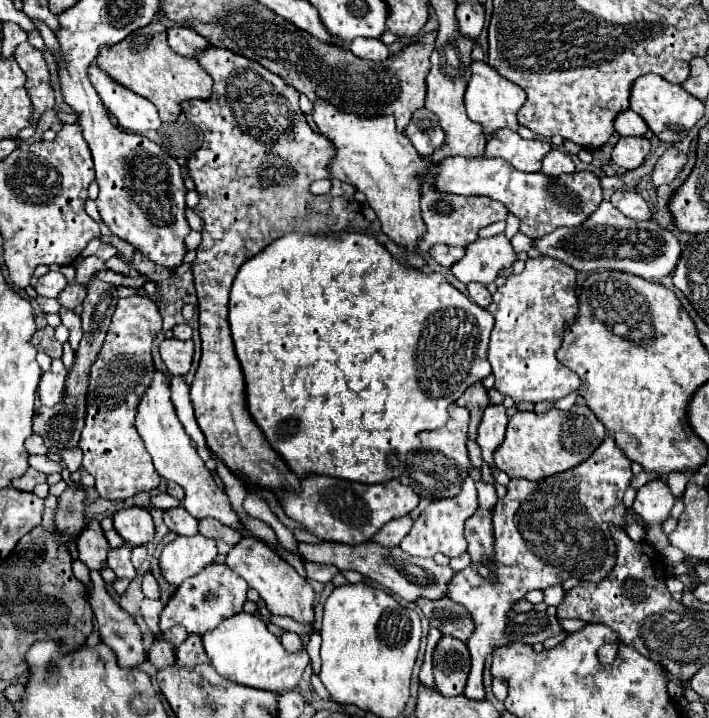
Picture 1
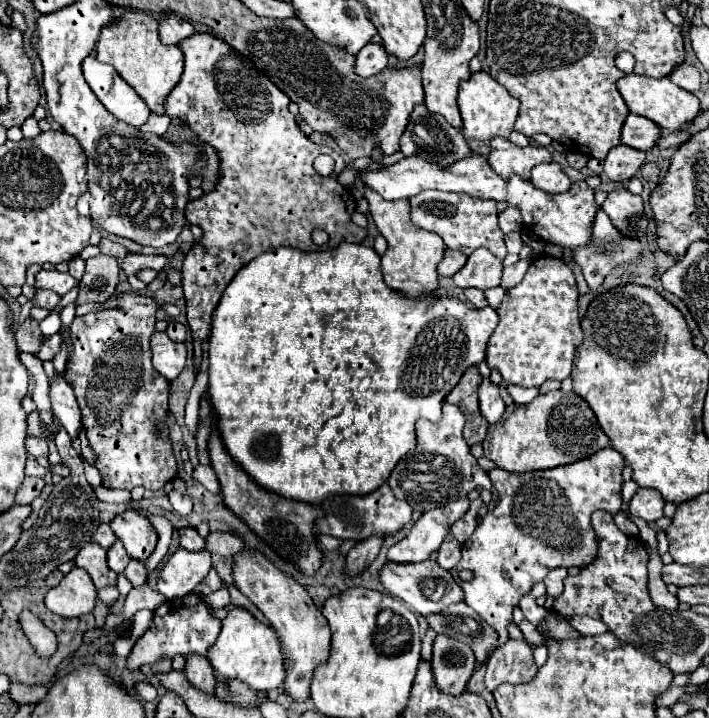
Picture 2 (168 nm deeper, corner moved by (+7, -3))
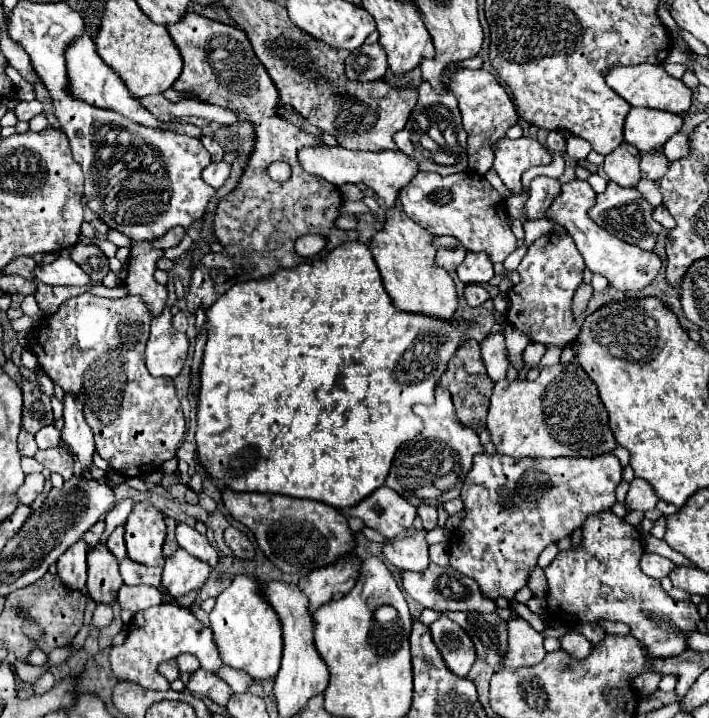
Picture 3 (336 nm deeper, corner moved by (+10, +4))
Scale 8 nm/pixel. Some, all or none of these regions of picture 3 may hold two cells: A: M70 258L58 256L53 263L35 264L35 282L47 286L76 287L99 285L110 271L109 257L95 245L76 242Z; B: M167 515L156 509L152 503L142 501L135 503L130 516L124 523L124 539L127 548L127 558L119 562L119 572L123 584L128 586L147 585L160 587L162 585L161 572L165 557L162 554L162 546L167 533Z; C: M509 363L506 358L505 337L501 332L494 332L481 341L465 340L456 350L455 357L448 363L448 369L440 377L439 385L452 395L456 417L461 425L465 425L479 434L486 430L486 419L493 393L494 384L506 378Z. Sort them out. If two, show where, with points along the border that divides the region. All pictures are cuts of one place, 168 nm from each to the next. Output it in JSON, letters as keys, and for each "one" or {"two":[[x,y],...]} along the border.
{"A":{"two":[[70,258],[91,280],[99,283]]},"B":{"two":[[127,558],[129,557],[143,564],[158,566],[161,569]]},"C":{"two":[[480,344],[480,355],[484,372],[494,383]]}}

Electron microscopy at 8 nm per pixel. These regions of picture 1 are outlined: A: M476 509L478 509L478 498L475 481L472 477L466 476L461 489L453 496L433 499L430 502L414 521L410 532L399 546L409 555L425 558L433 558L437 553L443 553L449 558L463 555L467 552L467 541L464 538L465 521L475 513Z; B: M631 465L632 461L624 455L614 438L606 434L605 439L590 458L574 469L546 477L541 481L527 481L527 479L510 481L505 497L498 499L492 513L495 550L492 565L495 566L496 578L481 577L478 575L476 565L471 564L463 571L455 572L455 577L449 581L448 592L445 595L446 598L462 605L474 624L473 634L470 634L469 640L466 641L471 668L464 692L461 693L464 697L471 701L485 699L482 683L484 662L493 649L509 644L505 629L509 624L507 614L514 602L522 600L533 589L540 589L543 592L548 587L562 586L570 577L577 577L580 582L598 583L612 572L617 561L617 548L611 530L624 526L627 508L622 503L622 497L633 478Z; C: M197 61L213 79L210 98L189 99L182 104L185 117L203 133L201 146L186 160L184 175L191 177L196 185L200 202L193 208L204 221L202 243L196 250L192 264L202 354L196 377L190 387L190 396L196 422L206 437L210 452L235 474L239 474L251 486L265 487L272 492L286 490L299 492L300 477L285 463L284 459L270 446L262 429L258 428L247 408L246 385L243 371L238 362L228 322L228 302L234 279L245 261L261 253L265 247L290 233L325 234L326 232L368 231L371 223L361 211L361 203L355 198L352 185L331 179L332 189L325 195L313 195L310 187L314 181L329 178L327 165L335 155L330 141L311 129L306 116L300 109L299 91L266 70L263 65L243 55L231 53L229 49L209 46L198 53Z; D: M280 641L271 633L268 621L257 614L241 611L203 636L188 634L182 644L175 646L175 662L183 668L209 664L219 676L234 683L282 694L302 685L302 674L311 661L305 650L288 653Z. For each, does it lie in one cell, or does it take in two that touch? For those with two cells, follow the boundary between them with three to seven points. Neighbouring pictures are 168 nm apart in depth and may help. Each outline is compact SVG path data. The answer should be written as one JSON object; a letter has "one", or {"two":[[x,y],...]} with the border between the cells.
{"A":"one","B":"one","C":"one","D":{"two":[[201,636],[202,646],[209,663]]}}

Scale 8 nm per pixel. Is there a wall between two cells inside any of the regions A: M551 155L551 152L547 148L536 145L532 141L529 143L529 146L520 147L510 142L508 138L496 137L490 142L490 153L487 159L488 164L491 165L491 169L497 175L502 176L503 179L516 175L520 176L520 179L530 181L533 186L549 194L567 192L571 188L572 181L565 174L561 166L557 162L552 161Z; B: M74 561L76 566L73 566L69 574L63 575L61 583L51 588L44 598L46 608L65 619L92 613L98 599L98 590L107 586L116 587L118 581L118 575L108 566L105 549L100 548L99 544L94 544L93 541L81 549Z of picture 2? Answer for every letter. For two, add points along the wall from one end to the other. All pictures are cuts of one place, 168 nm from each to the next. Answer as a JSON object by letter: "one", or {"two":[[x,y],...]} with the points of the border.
{"A":{"two":[[552,161],[535,165],[529,172],[530,180]]},"B":{"two":[[76,566],[79,565],[86,571],[97,591]]}}

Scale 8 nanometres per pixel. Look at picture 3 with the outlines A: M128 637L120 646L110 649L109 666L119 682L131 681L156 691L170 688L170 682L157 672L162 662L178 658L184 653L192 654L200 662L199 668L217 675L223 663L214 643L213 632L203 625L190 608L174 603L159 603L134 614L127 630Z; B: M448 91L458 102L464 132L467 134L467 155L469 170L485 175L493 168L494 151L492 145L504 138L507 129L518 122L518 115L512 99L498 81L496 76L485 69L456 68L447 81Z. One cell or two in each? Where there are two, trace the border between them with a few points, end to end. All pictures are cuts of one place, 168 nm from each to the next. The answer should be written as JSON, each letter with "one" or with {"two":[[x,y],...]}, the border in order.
{"A":"one","B":"one"}

